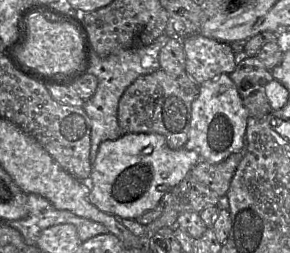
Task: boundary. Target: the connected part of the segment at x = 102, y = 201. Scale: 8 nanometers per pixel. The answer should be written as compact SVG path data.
M135 132L123 134L116 140L105 140L100 144L92 163L88 180L90 185L88 199L101 212L119 219L137 219L143 213L159 205L164 195L187 178L191 169L200 160L201 156L198 152L184 147L172 149L163 135L154 132Z

